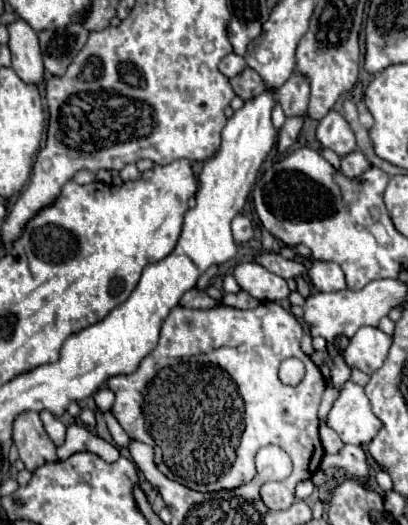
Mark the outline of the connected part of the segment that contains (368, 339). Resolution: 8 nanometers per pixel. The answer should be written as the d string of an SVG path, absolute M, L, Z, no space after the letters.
M362 326L348 348L344 350L344 360L352 368L360 368L366 374L374 374L386 360L392 344L392 336L376 326Z

